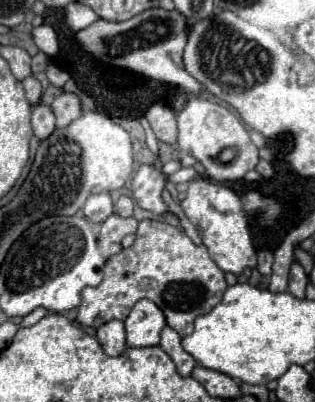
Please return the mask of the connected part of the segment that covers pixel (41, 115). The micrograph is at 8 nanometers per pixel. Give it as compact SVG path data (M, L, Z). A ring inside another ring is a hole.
M38 104L34 110L32 110L32 130L34 130L34 136L38 140L44 140L48 138L52 132L54 132L54 112L50 106L44 106L44 104Z

